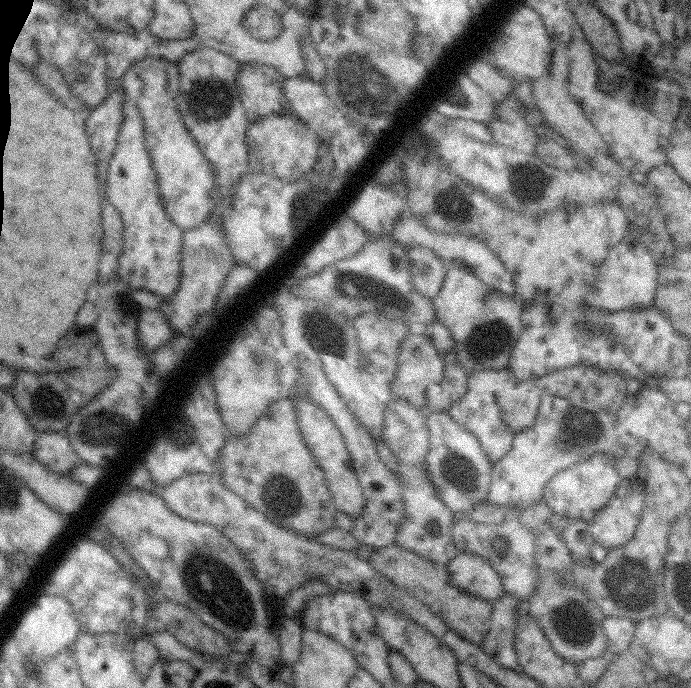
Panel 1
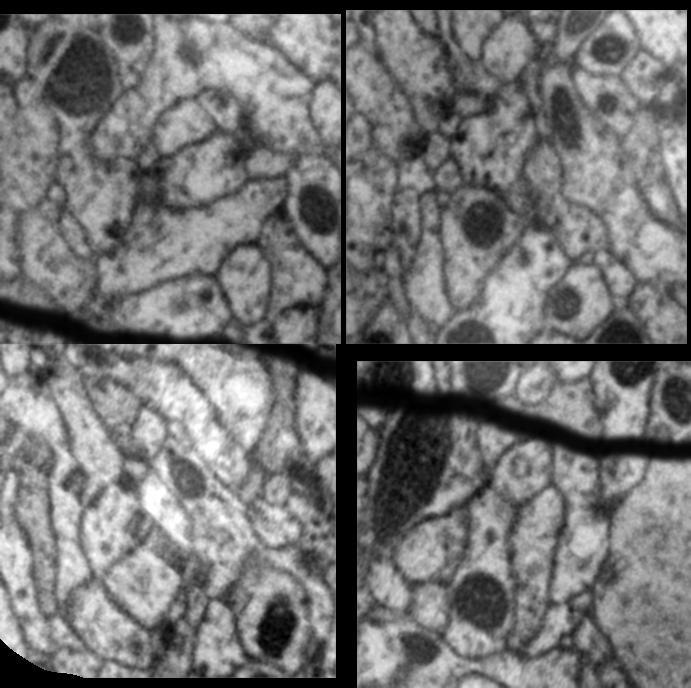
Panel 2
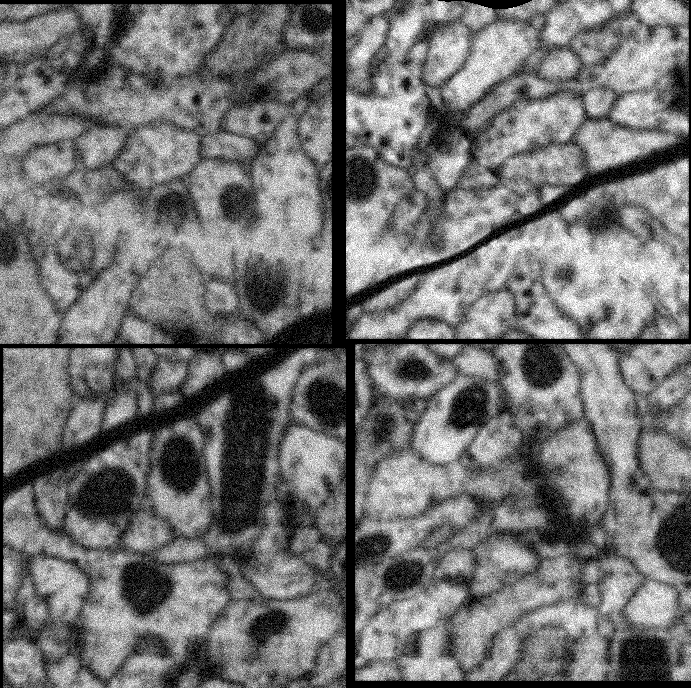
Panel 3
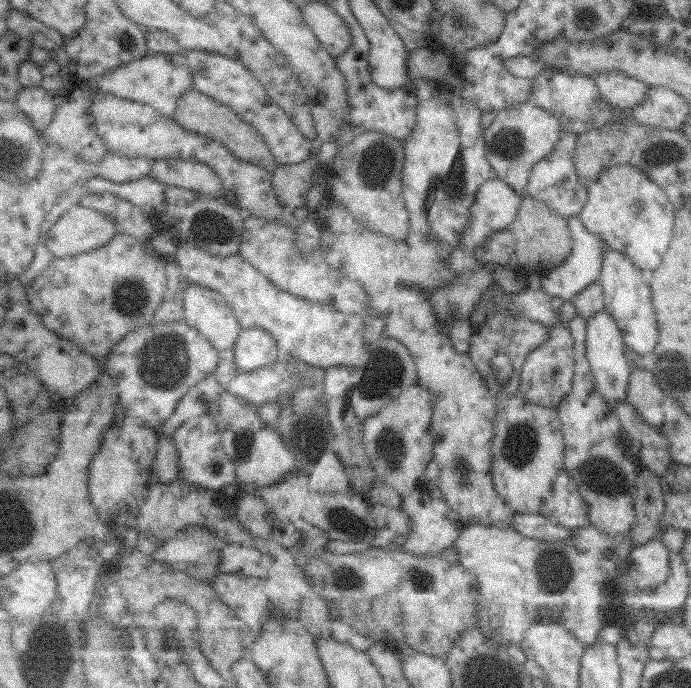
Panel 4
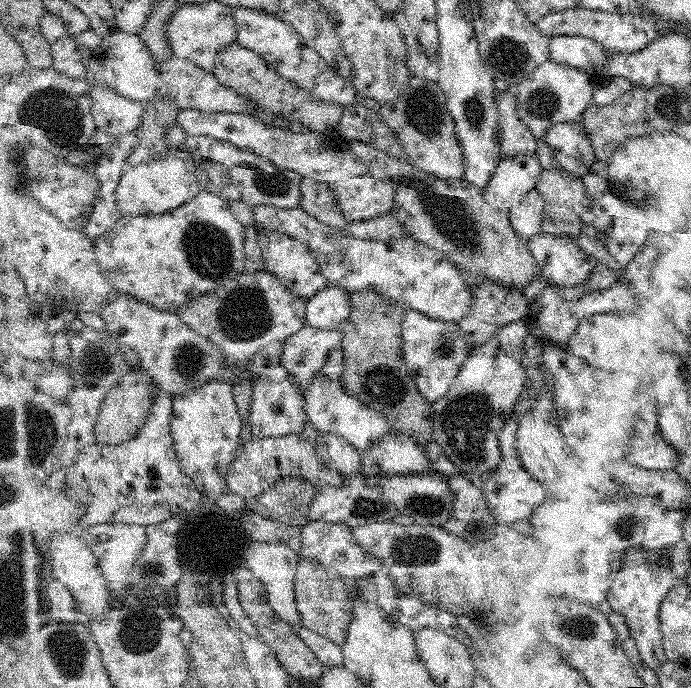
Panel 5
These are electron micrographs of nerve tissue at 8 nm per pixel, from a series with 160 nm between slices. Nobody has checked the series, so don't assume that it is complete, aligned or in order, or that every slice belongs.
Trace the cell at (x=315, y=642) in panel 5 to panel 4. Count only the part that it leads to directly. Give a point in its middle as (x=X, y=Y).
(x=248, y=677)

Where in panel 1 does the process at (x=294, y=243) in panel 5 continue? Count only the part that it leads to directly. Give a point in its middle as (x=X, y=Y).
(x=517, y=397)

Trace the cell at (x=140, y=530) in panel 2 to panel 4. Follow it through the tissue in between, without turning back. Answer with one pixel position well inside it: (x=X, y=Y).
(x=287, y=653)

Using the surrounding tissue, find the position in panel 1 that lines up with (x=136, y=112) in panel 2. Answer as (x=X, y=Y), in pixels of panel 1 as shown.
(x=669, y=516)

